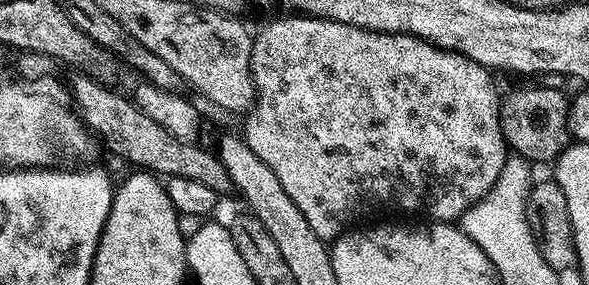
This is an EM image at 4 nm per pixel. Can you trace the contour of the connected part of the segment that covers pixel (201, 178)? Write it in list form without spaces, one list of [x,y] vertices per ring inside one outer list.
[[[76,73],[72,79],[71,98],[78,106],[80,117],[93,132],[98,131],[106,142],[121,147],[125,157],[140,166],[137,168],[147,169],[160,177],[190,177],[190,181],[198,181],[209,189],[214,189],[217,197],[233,194],[234,186],[230,173],[226,165],[222,165],[215,150],[207,151],[206,148],[199,147],[199,142],[180,139],[175,132],[168,132],[162,125],[158,125],[158,122],[152,121],[129,96],[127,99],[126,96],[95,83],[100,82],[95,78],[87,79],[84,75],[87,74]]]

